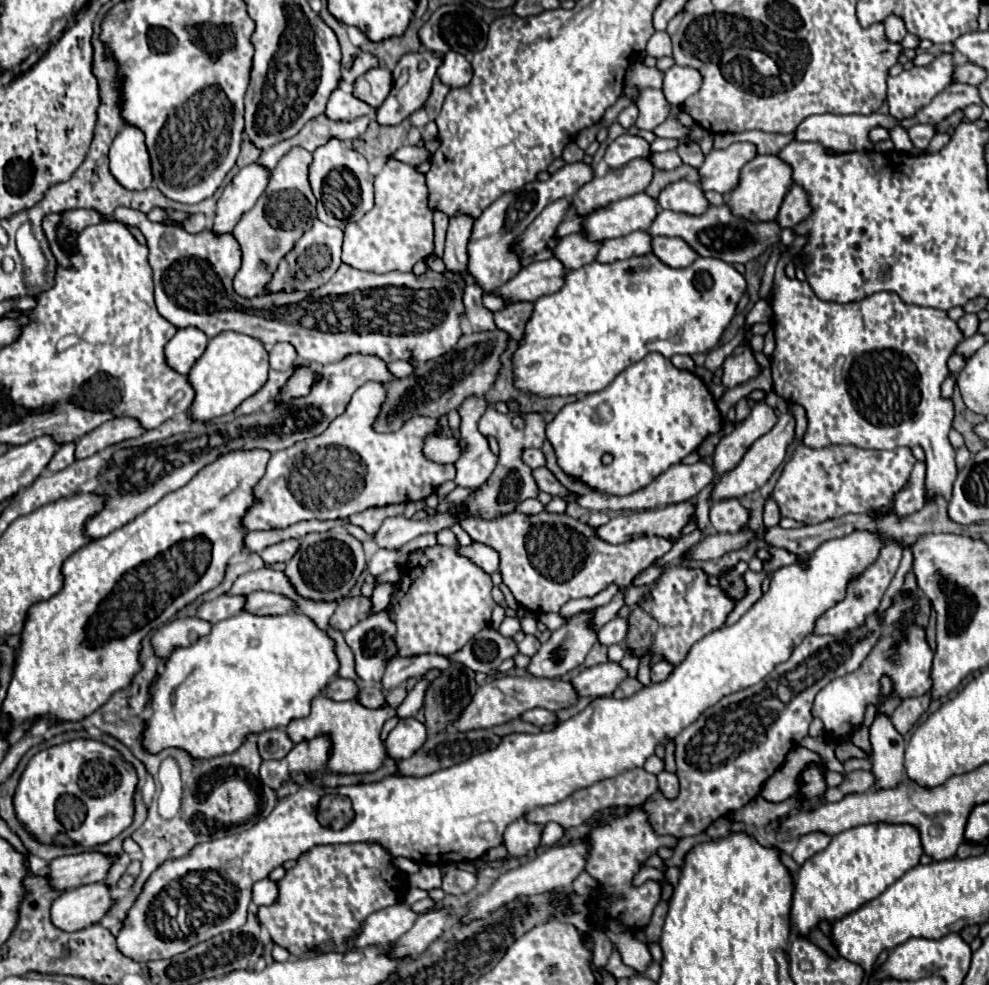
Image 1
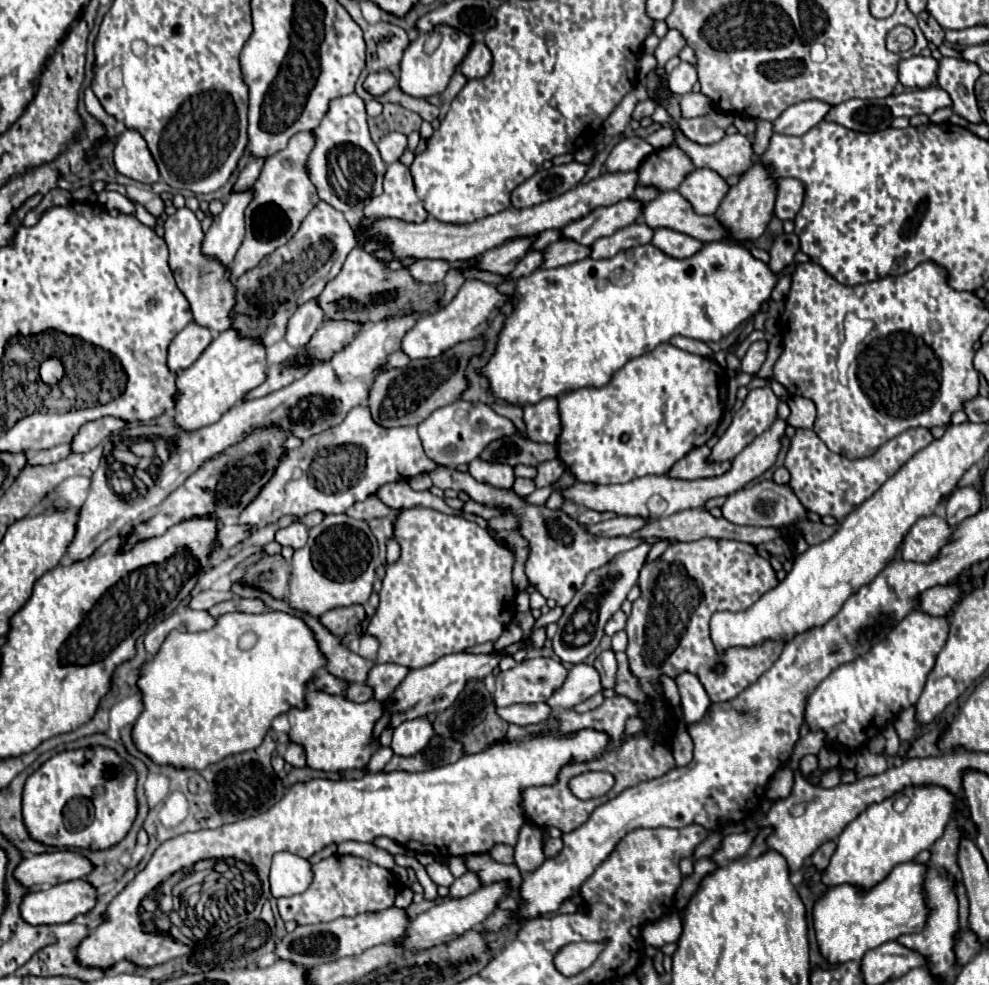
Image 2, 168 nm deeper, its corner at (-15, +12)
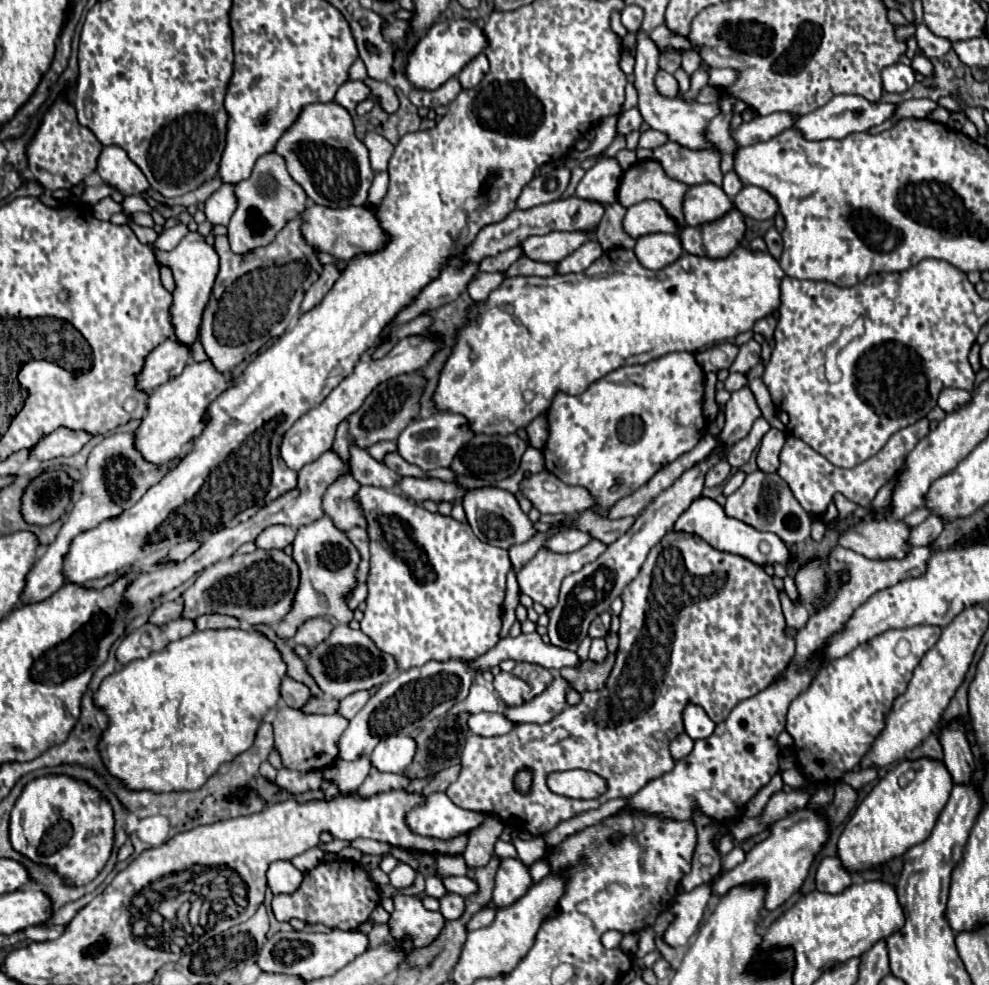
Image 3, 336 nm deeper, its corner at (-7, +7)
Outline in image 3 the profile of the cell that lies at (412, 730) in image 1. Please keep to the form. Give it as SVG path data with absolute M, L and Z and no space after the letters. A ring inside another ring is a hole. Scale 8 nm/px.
M392 735L376 745L370 755L370 763L382 773L400 773L412 763L414 753L416 741L412 737Z

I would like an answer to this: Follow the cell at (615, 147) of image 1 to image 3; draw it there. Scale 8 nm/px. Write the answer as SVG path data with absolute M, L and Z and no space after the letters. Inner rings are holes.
M602 159L592 169L586 171L580 185L576 187L576 197L584 201L596 201L610 205L616 201L616 189L622 177L622 169L616 159Z

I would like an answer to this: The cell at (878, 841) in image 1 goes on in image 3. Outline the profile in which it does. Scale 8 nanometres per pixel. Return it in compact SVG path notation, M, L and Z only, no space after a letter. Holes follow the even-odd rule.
M920 757L916 761L902 761L892 767L886 777L882 777L874 789L862 799L852 817L848 819L840 839L838 839L838 859L848 871L858 871L886 863L892 857L904 855L912 845L922 843L944 809L950 791L954 787L952 775L942 761ZM914 769L914 779L906 785L898 785L898 777Z

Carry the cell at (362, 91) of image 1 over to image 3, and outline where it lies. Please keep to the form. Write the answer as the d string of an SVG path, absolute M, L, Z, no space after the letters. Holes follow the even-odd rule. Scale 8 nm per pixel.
M346 81L338 89L338 93L334 97L334 103L340 105L340 107L344 107L344 109L348 109L350 113L354 113L356 105L360 101L364 101L366 97L370 97L370 89L362 81Z

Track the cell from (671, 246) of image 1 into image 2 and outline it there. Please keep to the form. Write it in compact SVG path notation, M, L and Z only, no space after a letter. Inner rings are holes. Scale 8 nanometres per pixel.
M656 228L652 244L672 258L688 258L688 256L694 256L702 248L700 240L686 236L682 232L670 230L670 228Z

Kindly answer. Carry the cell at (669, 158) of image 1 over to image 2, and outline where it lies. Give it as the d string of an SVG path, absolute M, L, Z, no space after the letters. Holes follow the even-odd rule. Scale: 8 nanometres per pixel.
M676 144L654 150L638 168L640 182L644 186L656 186L660 190L676 190L686 174L694 170L688 154Z

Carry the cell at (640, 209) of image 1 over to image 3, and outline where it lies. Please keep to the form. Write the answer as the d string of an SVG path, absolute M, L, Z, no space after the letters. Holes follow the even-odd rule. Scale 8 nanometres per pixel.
M548 233L548 235L532 235L526 237L520 243L520 249L524 255L532 261L548 261L548 263L558 263L572 251L576 251L584 241L588 241L588 233Z

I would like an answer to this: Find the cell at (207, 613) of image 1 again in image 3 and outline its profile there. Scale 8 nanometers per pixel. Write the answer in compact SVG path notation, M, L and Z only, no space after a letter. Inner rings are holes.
M164 601L160 607L156 607L148 619L148 623L154 625L164 625L168 621L178 619L182 613L182 603L180 601Z

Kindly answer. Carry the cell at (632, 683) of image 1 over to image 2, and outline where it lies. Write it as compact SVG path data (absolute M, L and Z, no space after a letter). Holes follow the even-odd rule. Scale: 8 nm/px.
M616 652L618 658L618 676L616 676L616 692L624 694L636 702L646 702L646 692L642 690L640 680L632 676L632 670L628 668L628 656L626 652Z

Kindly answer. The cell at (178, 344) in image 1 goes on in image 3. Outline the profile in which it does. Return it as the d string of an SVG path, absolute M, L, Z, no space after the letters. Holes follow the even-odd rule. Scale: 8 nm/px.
M164 341L144 361L144 369L136 377L136 387L150 393L158 385L166 383L172 375L180 375L190 359L190 349L178 341Z

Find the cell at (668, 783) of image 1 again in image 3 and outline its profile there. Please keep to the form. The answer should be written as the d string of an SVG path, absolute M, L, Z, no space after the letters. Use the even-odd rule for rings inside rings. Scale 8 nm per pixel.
M680 733L680 735L670 743L670 753L672 753L674 761L678 761L678 759L686 757L686 755L692 751L692 747L694 747L694 741L692 741L686 733Z

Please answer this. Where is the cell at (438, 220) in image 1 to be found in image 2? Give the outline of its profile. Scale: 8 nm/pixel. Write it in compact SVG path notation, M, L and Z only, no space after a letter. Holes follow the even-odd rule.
M450 268L446 278L444 278L446 294L444 294L444 300L442 300L440 306L446 306L456 296L456 292L462 288L462 284L464 284L464 276L460 276L460 270L458 268Z

